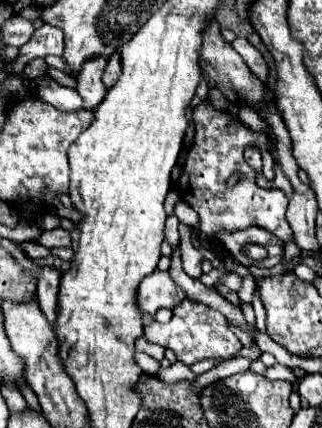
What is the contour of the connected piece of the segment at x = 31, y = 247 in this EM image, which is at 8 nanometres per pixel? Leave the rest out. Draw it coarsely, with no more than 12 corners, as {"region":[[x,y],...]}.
{"region":[[35,241],[17,243],[32,259],[51,255],[50,249]]}

